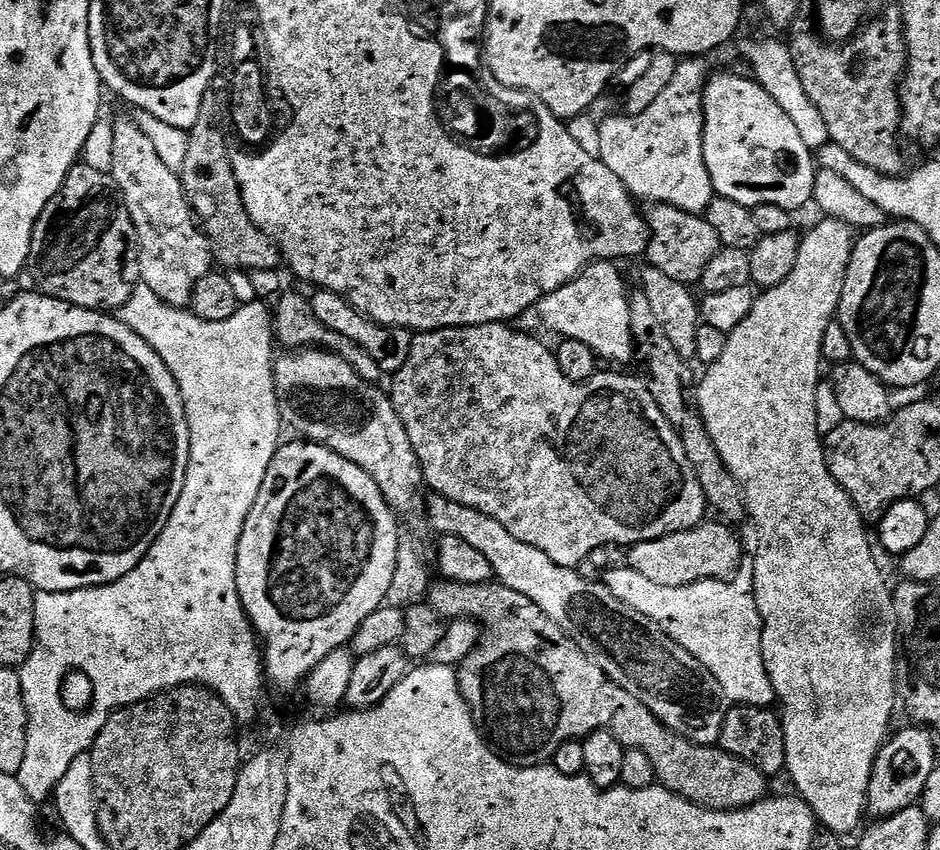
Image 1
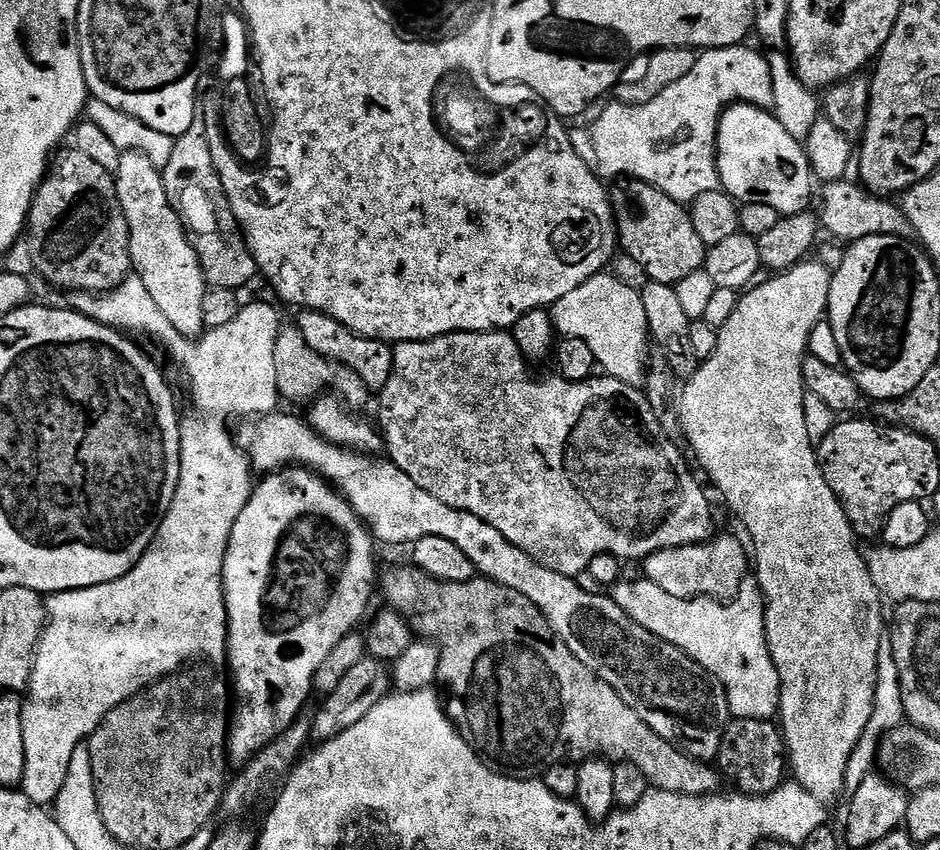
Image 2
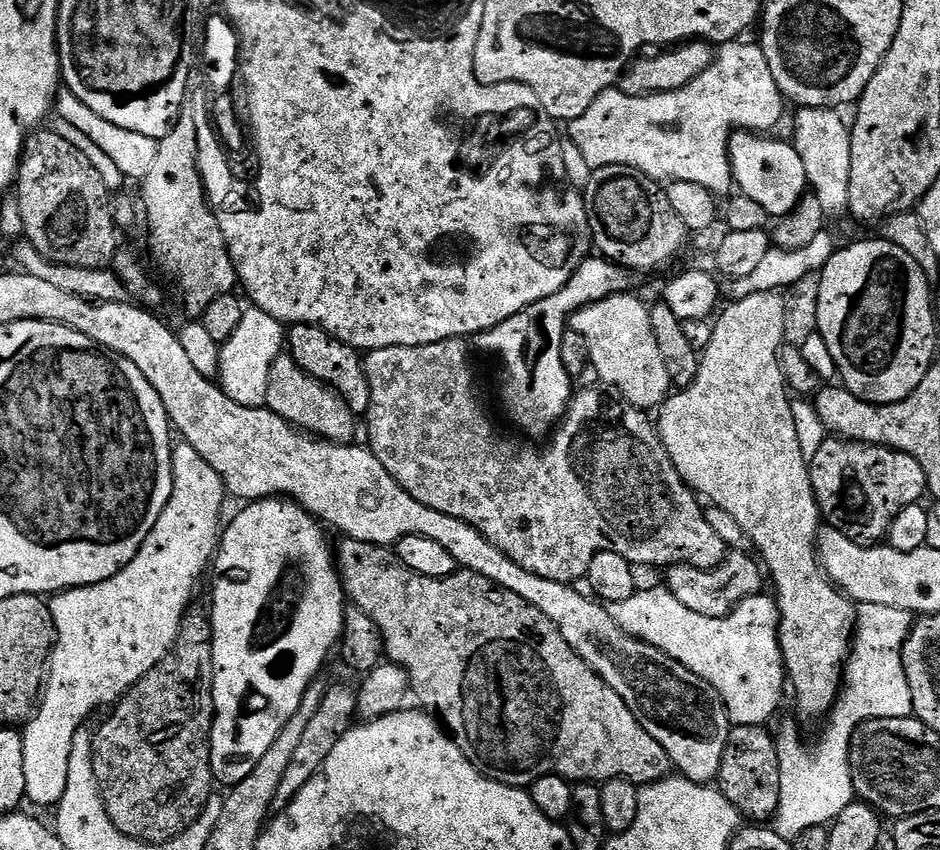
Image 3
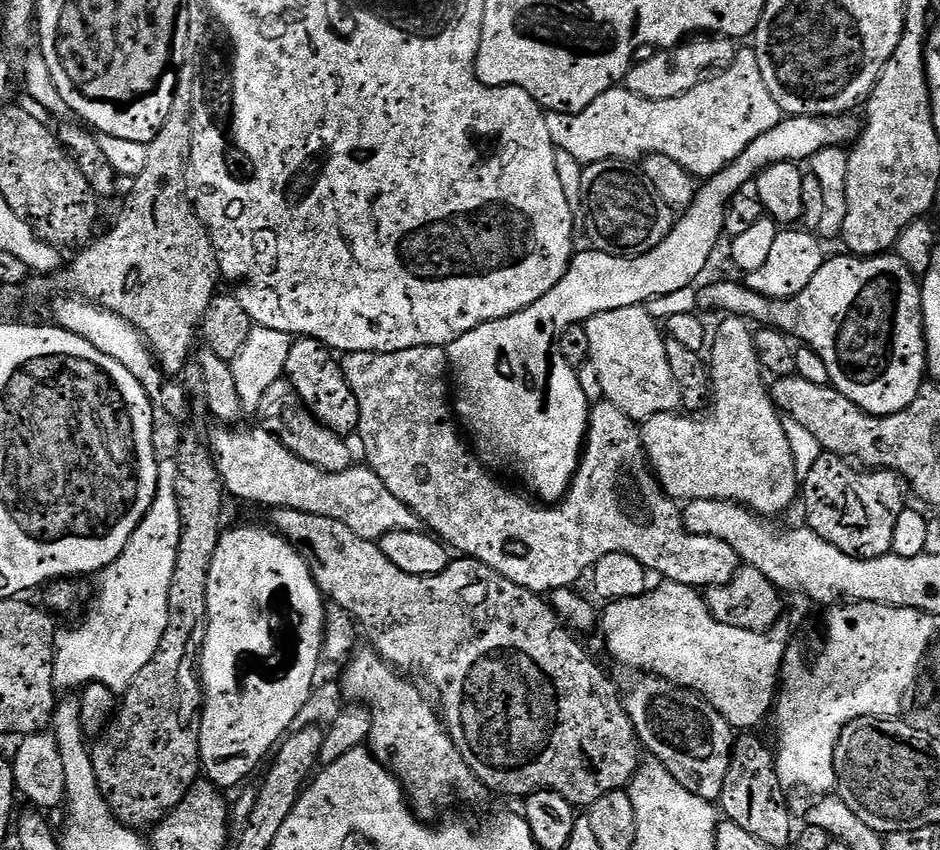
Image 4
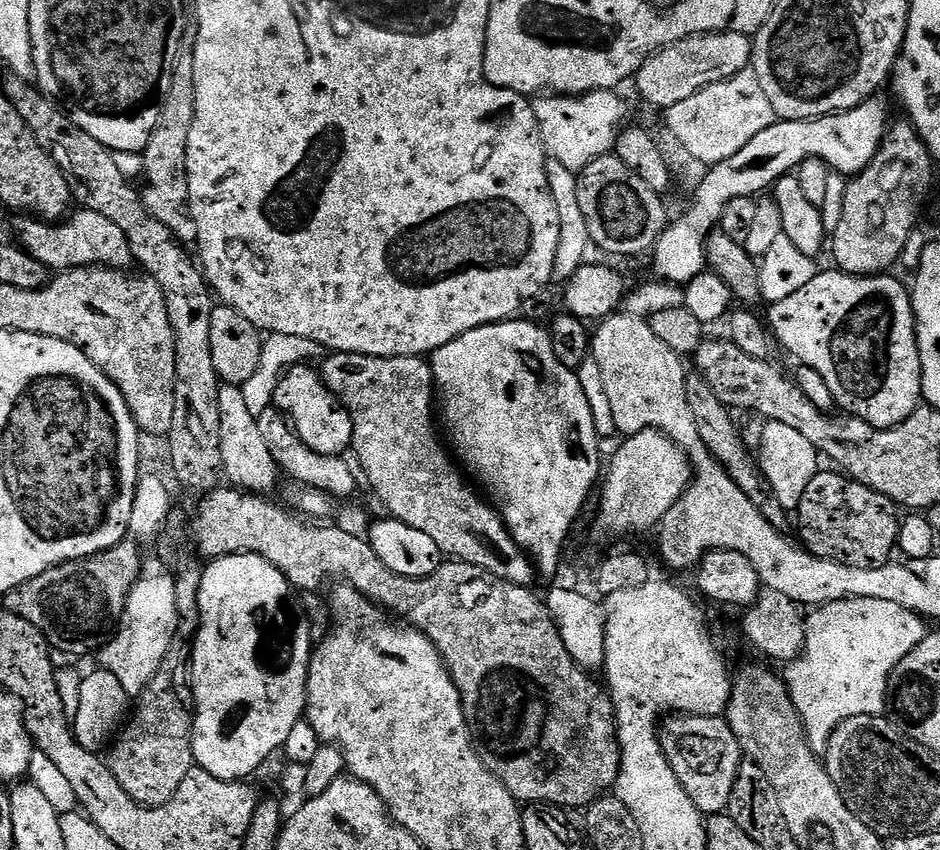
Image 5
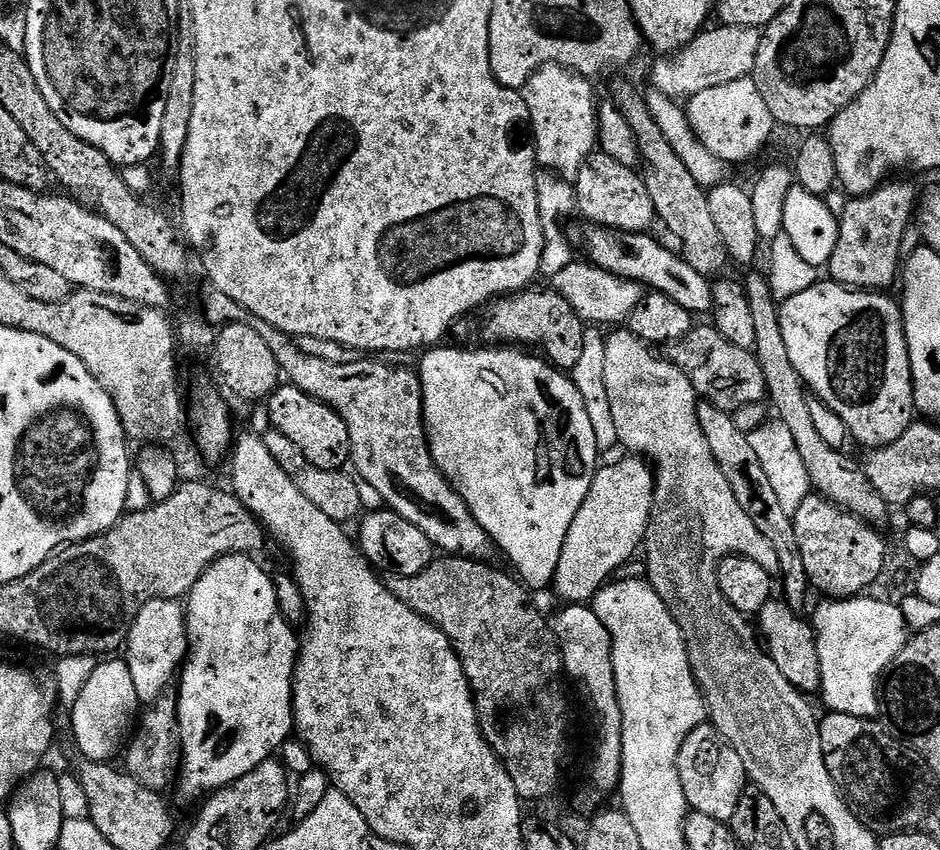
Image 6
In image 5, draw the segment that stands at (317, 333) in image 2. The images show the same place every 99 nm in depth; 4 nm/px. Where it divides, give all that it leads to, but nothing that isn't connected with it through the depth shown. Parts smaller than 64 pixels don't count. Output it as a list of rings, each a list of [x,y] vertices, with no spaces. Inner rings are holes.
[[[302,363],[288,369],[280,377],[271,403],[286,413],[302,442],[318,454],[343,457],[351,449],[354,422],[344,403],[328,389],[315,367]]]

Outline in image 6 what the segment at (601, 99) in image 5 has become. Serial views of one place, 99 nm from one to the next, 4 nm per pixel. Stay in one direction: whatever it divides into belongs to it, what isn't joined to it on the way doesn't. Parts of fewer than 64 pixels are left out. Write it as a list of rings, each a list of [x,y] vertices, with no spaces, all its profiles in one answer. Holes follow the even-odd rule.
[[[543,64],[522,89],[526,106],[532,119],[532,138],[536,141],[536,163],[541,169],[548,169],[562,179],[575,181],[586,158],[597,151],[597,107],[598,97],[592,89],[593,81],[577,72],[563,68],[560,64]]]

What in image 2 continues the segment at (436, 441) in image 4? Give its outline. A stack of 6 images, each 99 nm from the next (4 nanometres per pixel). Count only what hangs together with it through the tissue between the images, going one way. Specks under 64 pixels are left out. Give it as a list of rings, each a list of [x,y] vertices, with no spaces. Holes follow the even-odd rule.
[[[508,330],[451,332],[433,340],[411,340],[395,345],[392,349],[392,373],[378,394],[378,431],[382,437],[383,451],[388,451],[387,459],[398,466],[402,474],[407,474],[410,482],[418,482],[426,494],[434,494],[438,502],[446,502],[446,506],[454,506],[454,510],[466,510],[466,514],[474,514],[474,518],[482,518],[482,522],[490,522],[490,526],[494,526],[494,530],[498,530],[506,542],[530,554],[530,558],[534,558],[536,564],[546,566],[546,570],[554,570],[563,576],[576,578],[579,572],[587,573],[595,555],[609,554],[621,562],[643,562],[660,548],[702,544],[713,535],[712,508],[708,505],[707,494],[696,481],[697,473],[688,469],[681,445],[664,433],[658,418],[654,418],[654,410],[650,410],[648,397],[640,388],[618,382],[607,374],[575,382],[565,380],[559,374],[535,380],[528,368],[531,368],[529,361],[525,360],[515,335]]]

